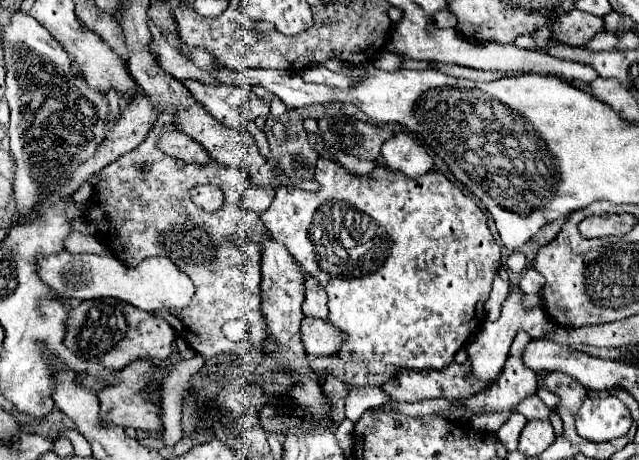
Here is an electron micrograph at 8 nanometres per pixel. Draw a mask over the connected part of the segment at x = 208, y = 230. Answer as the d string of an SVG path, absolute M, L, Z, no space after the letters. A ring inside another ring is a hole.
M174 125L150 129L136 149L100 171L100 183L96 183L90 203L86 203L84 217L96 227L94 237L128 267L138 267L154 255L166 255L192 279L196 293L190 307L174 315L169 309L155 312L167 319L178 337L198 355L210 359L220 353L242 353L250 349L250 341L266 337L260 311L260 241L266 235L266 227L254 211L242 205L242 195L248 189L244 171L214 163L184 163L168 157L156 147L164 131L174 131ZM142 163L150 165L150 171L140 171ZM204 183L218 185L226 195L226 205L216 213L196 209L188 197L192 187Z

